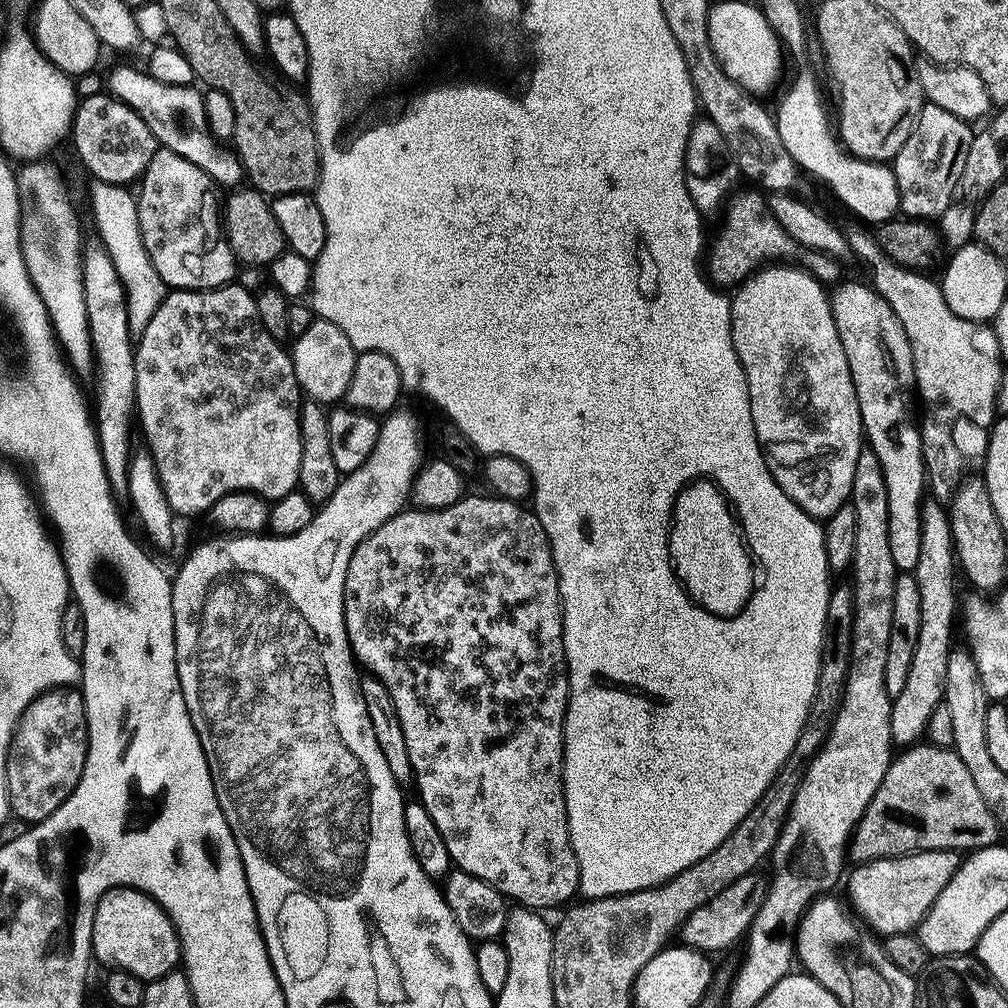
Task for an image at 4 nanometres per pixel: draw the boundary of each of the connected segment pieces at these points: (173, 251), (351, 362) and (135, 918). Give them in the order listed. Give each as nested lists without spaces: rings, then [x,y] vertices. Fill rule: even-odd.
[[[161,150],[156,153],[154,162],[150,162],[139,188],[138,218],[144,249],[148,251],[154,270],[158,270],[165,286],[181,292],[209,292],[229,287],[235,281],[232,279],[236,276],[238,261],[228,244],[222,223],[222,196],[220,200],[218,185],[201,168],[194,166],[194,162],[186,162],[186,158],[178,154]]]
[[[317,319],[316,323],[310,326],[310,330],[306,330],[306,334],[295,337],[294,344],[296,349],[293,347],[290,355],[301,393],[307,399],[309,396],[320,404],[336,404],[339,400],[341,403],[348,395],[358,355],[350,338],[346,338],[346,334],[329,320]]]
[[[116,888],[102,898],[94,922],[93,954],[99,963],[101,960],[105,964],[105,969],[129,972],[134,974],[134,978],[145,982],[166,978],[166,974],[177,971],[182,964],[180,936],[174,922],[157,900],[151,900],[145,892],[135,892],[133,888]]]

